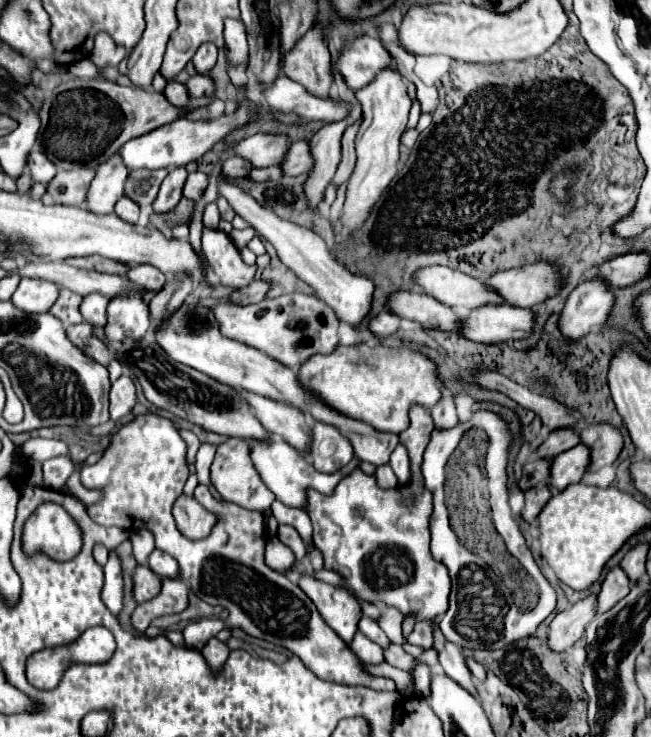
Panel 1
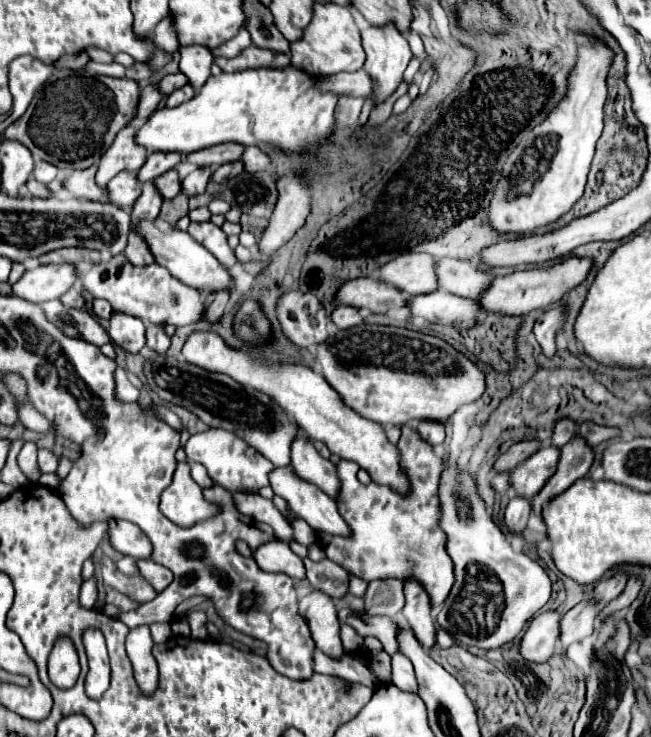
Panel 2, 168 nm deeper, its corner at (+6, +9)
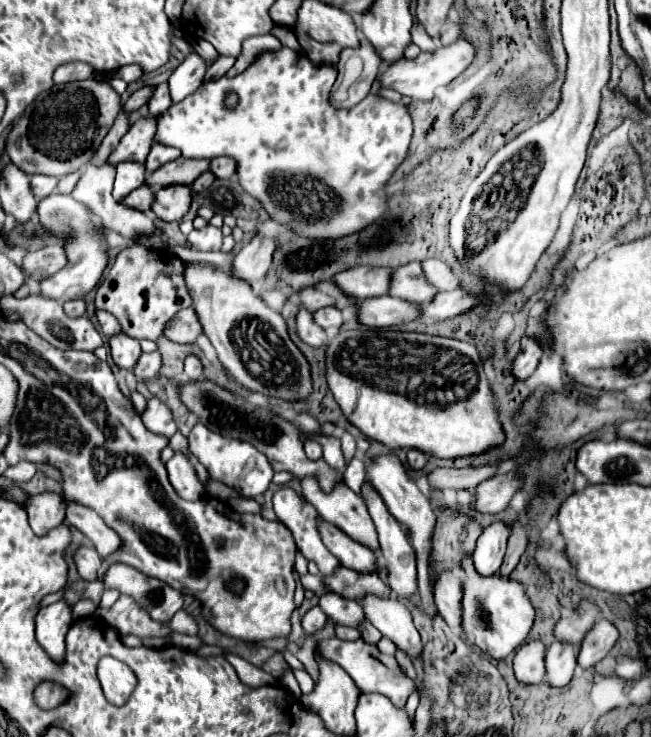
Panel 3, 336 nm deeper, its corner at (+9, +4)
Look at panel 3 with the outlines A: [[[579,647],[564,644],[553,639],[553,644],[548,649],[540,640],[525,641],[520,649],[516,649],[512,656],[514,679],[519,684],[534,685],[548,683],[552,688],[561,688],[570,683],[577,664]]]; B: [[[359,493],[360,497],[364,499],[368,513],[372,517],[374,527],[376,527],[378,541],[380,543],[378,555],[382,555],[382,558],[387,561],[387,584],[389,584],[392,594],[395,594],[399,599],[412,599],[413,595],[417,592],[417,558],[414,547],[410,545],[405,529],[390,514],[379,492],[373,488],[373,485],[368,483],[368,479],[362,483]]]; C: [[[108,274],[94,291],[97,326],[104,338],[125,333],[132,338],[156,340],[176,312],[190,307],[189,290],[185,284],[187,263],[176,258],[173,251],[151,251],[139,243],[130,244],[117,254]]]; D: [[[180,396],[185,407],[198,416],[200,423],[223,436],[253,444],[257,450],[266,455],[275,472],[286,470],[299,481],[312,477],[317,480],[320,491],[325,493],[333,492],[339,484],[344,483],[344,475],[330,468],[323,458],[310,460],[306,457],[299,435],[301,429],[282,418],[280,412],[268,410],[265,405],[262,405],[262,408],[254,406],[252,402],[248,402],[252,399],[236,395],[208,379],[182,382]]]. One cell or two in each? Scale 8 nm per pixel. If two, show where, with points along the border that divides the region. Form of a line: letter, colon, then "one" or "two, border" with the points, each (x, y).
A: two, border (547, 649), (544, 653), (545, 682)
B: one
C: two, border (96, 310), (104, 309), (108, 311), (115, 318), (123, 332)
D: one

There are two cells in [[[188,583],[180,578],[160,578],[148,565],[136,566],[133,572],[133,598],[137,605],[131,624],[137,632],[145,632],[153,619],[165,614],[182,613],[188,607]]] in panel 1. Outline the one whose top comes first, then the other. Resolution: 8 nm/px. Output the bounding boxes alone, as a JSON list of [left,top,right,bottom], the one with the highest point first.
[[133,565,161,605],[131,577,188,632]]

